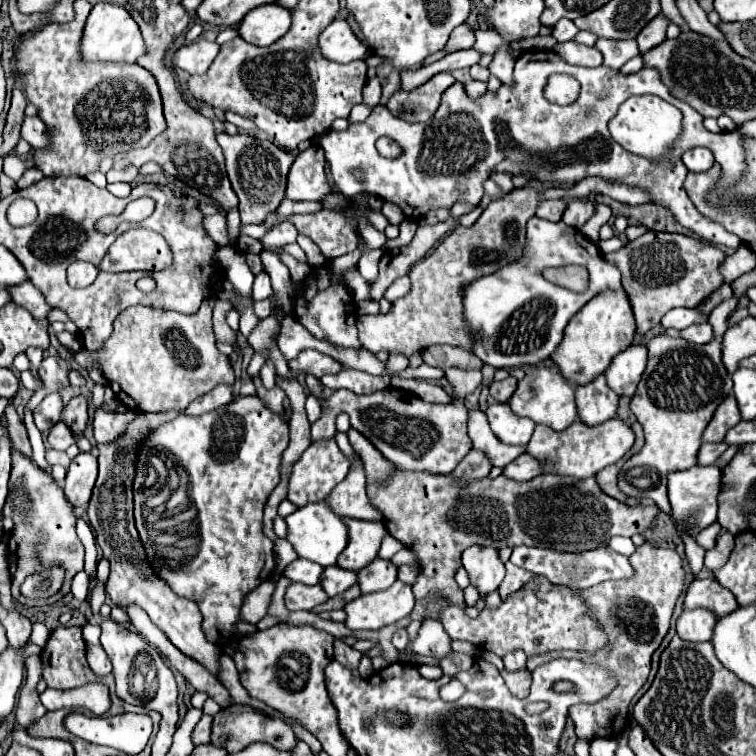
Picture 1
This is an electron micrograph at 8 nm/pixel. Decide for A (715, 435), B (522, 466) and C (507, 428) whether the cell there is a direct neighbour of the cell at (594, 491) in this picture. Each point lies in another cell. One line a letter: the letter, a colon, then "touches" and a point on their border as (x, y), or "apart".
A: apart
B: touches (520, 481)
C: apart

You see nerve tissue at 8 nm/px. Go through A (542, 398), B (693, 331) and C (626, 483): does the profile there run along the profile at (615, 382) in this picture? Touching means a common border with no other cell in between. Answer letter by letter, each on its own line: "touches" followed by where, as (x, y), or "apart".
A: apart
B: apart
C: touches (643, 371)

